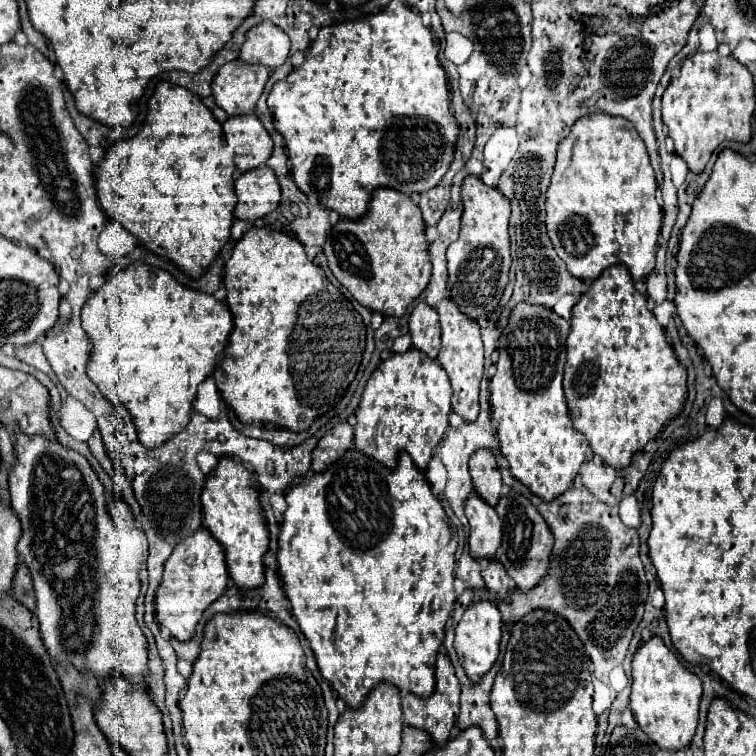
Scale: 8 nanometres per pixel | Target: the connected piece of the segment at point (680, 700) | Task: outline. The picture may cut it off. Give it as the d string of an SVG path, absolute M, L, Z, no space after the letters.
M652 637L636 651L632 659L630 709L638 727L646 731L658 747L664 747L666 751L680 751L692 743L698 725L700 697L702 681L678 661L660 637Z

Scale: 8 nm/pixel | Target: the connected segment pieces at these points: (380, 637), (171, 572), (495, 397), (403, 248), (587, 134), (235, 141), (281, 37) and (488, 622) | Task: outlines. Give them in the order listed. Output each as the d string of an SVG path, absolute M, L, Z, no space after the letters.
M350 449L336 463L332 463L326 473L312 475L312 479L300 479L300 483L286 493L286 503L288 509L284 513L284 523L280 527L280 537L278 537L278 565L280 565L278 573L284 583L284 593L292 605L292 615L296 617L302 633L310 641L322 677L332 685L336 695L344 699L350 709L360 709L368 693L378 683L392 683L404 693L412 693L416 697L430 697L436 685L434 679L436 655L444 643L444 625L452 613L452 605L456 599L454 553L458 547L458 539L456 539L456 531L452 529L442 509L442 503L432 493L432 487L424 479L422 471L418 467L412 467L412 459L406 453L400 455L396 469L388 469L382 467L378 461L366 457L364 453Z
M198 529L192 537L182 541L164 565L164 579L156 591L156 619L166 627L174 639L190 641L202 613L226 591L228 569L222 545L210 537L206 529Z
M520 303L512 313L510 323L500 335L498 343L500 359L496 363L496 375L490 381L490 405L492 405L492 419L496 421L500 451L508 459L510 473L520 483L524 483L530 489L530 493L542 497L544 501L552 501L570 489L574 477L580 473L588 449L586 437L572 427L562 391L568 331L570 323L558 317L554 311L548 311L540 305Z
M378 189L362 219L342 219L330 229L324 255L334 277L358 303L388 317L402 317L408 305L426 289L432 275L424 229L426 223L420 209L408 195Z
M608 113L580 117L574 123L570 135L558 147L558 159L546 201L548 235L568 271L582 281L594 281L606 267L624 265L634 281L646 279L646 275L650 275L654 269L658 233L662 227L662 209L654 197L656 189L658 185L646 153L646 145L628 119Z
M254 113L230 117L222 129L226 143L234 147L234 161L240 171L250 171L264 165L274 151L274 143L268 131Z
M260 23L252 27L240 51L242 61L260 63L270 69L284 65L288 55L290 55L290 39L274 23Z
M490 601L472 603L456 627L456 641L454 641L460 665L464 667L472 683L480 683L482 675L486 675L496 663L500 653L500 639L502 639L502 619L496 603L490 603Z

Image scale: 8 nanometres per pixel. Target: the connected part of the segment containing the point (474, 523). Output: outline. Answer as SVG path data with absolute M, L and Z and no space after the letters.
M472 493L466 501L466 517L470 523L470 555L474 559L496 559L502 541L502 521L494 507L486 505L486 501Z

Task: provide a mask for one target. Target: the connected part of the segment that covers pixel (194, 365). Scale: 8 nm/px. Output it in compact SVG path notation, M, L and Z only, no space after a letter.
M130 265L122 271L110 271L104 287L92 293L82 309L82 327L94 345L86 369L88 377L104 397L130 411L138 431L138 441L148 449L156 449L176 431L182 431L190 421L198 387L214 373L224 355L232 331L232 313L228 305L218 303L214 295L190 291L162 269Z

